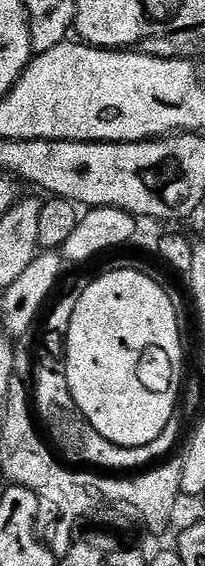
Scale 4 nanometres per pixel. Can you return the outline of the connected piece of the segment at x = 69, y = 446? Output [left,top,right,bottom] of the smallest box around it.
[35,402,178,472]

